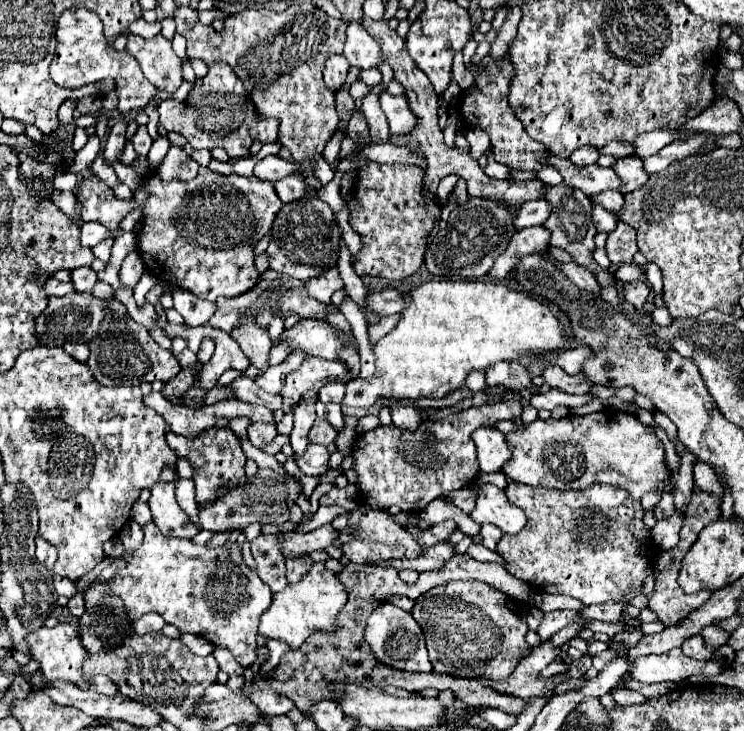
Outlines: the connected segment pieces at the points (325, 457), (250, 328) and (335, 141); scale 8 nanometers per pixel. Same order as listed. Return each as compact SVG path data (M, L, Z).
M309 444L309 450L305 452L305 456L297 460L301 472L307 476L323 474L327 470L327 462L329 462L329 452L327 452L327 446L321 446L321 444Z
M243 322L237 330L233 330L233 338L239 342L251 366L259 368L257 376L265 374L265 370L269 368L269 350L273 346L267 336L267 328L253 326L253 322Z
M341 128L341 130L337 130L337 132L333 132L333 136L331 136L331 140L327 142L327 146L325 146L325 150L323 150L323 158L329 162L329 164L335 164L337 162L337 154L339 154L339 144L341 144L341 140L345 138L345 130Z

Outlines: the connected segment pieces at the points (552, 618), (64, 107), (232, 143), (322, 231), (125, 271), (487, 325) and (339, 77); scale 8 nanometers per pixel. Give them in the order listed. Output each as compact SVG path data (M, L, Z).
M555 610L545 613L545 620L541 622L537 634L543 640L549 640L555 632L559 632L561 628L565 628L567 624L571 624L578 619L579 615L575 610Z
M65 100L59 108L59 122L63 126L71 124L73 122L73 114L75 114L75 106L77 106L77 100Z
M227 64L211 66L203 78L197 78L193 90L183 102L175 102L171 98L163 100L159 104L159 122L168 132L183 134L193 148L211 150L221 146L231 158L247 156L253 140L261 140L263 144L277 142L277 120L257 118L253 114L253 102L249 102L241 80Z
M305 196L301 198L301 202L285 204L273 222L271 234L273 238L267 248L267 256L269 266L277 272L307 282L317 274L323 274L325 270L337 266L341 250L341 230L335 222L331 206L315 196Z
M135 252L127 254L127 258L123 260L123 266L121 266L119 279L121 282L121 288L135 288L139 284L139 278L141 274L145 272L145 262L143 258Z
M431 280L409 294L411 304L395 330L373 346L375 374L367 380L347 382L347 406L369 408L377 396L445 398L463 386L473 370L487 372L493 362L569 348L567 332L551 308L529 292L513 290L503 282Z
M333 56L329 58L329 62L325 62L325 70L323 70L323 80L327 84L327 88L331 92L339 90L345 82L345 76L349 72L349 62L345 62L343 56Z

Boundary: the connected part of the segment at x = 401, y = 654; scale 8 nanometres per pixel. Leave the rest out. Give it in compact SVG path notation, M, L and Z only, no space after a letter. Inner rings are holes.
M385 602L373 610L373 614L367 618L365 640L371 644L371 650L377 656L377 660L385 662L387 666L409 670L409 672L431 670L431 660L427 656L427 646L425 646L425 636L423 636L421 626L415 622L411 612L405 612L395 604Z

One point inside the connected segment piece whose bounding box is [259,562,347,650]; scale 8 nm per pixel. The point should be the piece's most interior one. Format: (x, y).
(312, 605)

